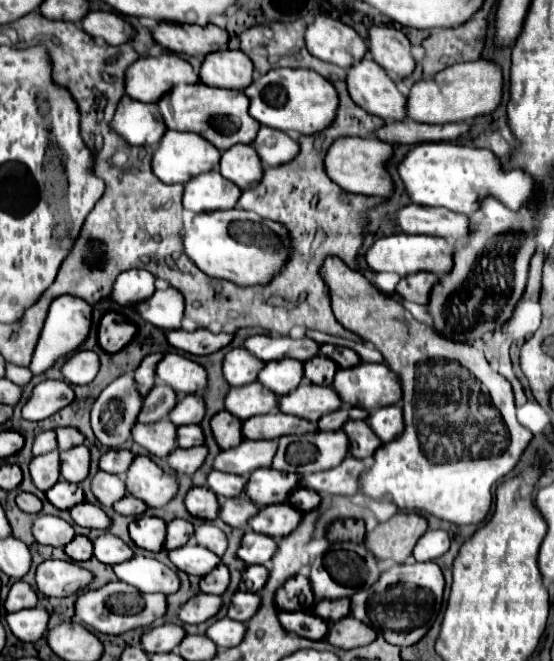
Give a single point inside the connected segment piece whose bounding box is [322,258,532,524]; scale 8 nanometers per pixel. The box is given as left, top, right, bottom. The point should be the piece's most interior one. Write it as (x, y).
(468, 449)

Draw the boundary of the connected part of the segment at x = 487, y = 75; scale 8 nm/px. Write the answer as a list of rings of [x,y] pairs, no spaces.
[[[480,58],[476,62],[454,64],[438,72],[430,80],[416,82],[408,96],[408,118],[426,124],[464,122],[494,112],[500,100],[502,100],[502,68],[492,60]]]

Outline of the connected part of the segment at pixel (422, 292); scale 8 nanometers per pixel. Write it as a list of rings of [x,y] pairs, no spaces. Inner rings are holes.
[[[418,272],[418,274],[402,278],[400,284],[396,286],[396,292],[402,294],[406,300],[412,300],[412,302],[418,302],[418,304],[428,304],[430,292],[432,292],[436,282],[438,282],[436,274]]]

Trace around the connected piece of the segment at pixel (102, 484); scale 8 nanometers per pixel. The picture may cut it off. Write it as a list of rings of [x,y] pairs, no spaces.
[[[100,470],[92,480],[92,492],[102,502],[102,506],[112,506],[126,496],[126,484],[120,476]]]

